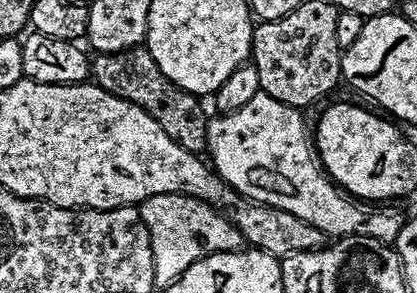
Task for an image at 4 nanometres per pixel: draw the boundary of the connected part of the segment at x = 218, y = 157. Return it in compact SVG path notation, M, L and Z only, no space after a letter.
M261 91L253 95L253 99L245 103L245 107L234 109L232 113L212 116L207 122L205 149L208 154L211 152L209 161L214 172L218 173L222 181L233 186L240 195L257 200L262 205L293 211L293 215L305 219L305 223L313 223L313 227L321 227L321 231L332 238L375 237L384 243L394 242L399 234L401 217L395 213L366 213L354 205L356 202L350 196L340 192L335 182L321 168L309 140L309 129L307 133L306 127L303 126L303 117L299 113L302 112L296 106L281 103Z

